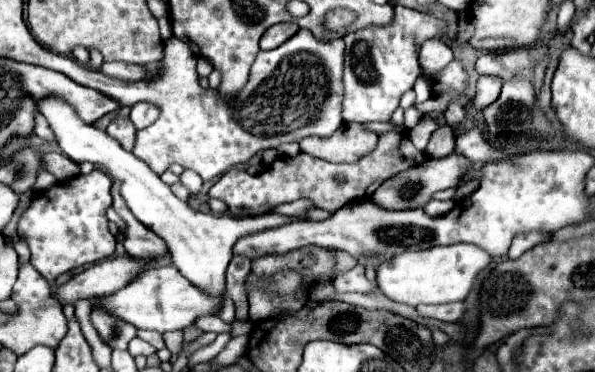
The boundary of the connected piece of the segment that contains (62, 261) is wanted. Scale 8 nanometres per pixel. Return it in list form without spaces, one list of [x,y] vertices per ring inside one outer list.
[[[92,170],[88,176],[76,176],[60,182],[46,192],[38,192],[32,206],[18,222],[18,234],[28,240],[32,258],[30,264],[56,288],[56,278],[84,264],[94,264],[114,254],[116,238],[108,230],[106,208],[112,204],[112,180],[102,170]]]

